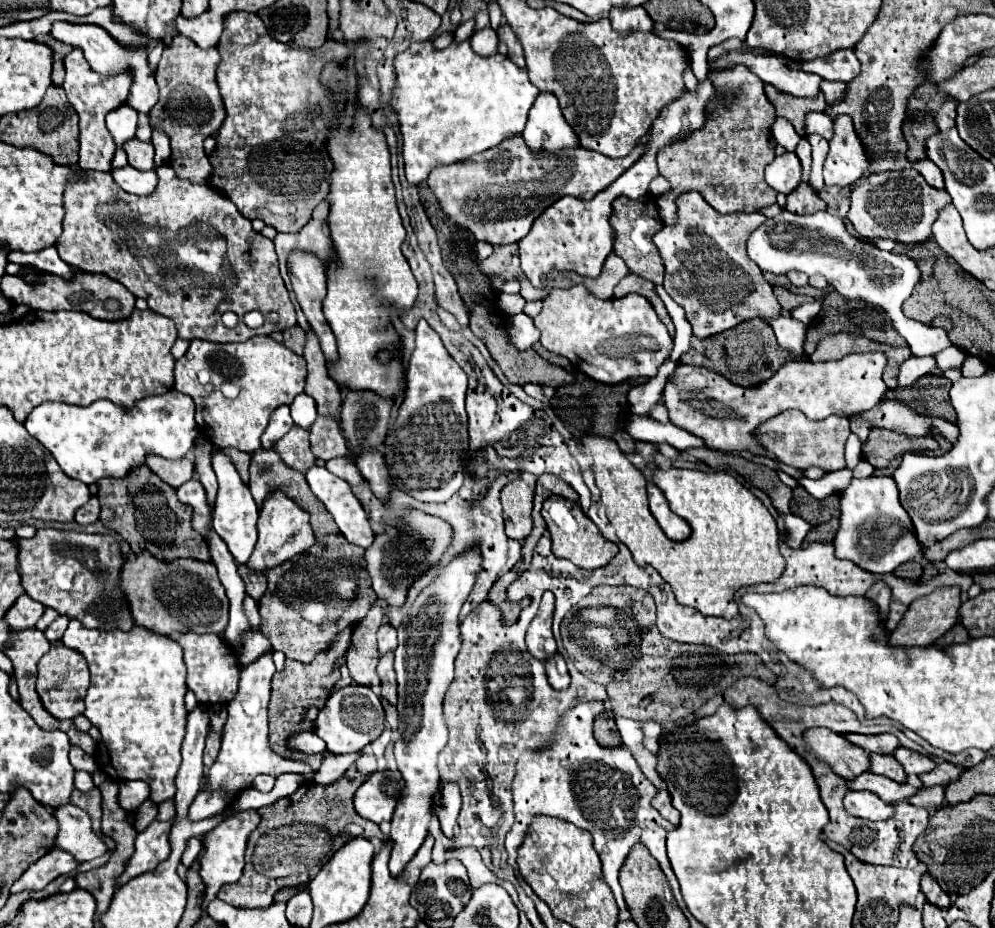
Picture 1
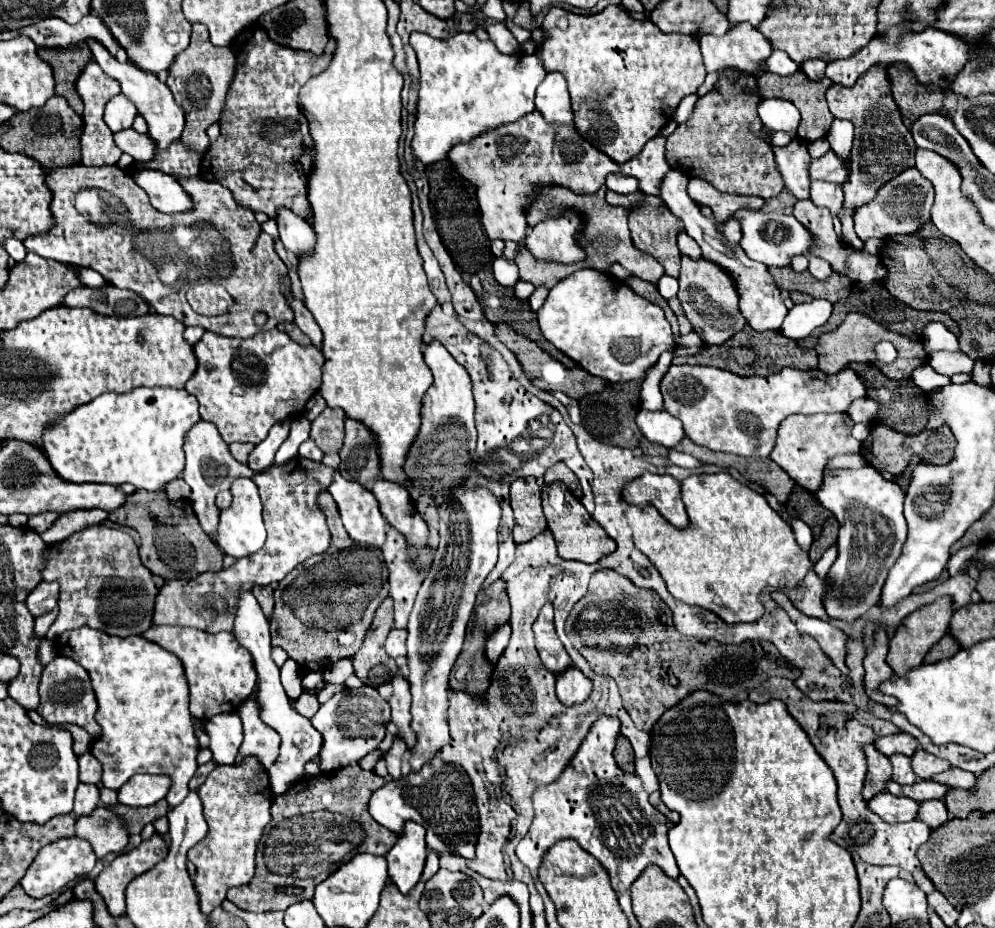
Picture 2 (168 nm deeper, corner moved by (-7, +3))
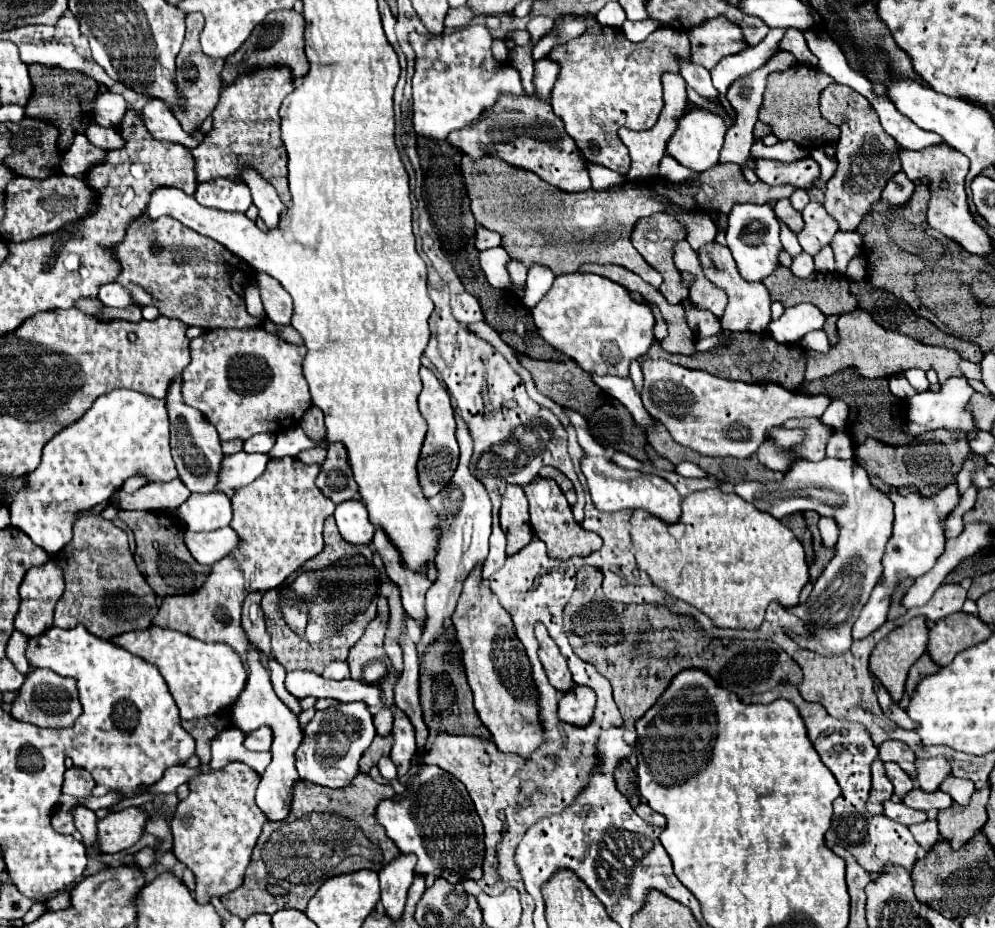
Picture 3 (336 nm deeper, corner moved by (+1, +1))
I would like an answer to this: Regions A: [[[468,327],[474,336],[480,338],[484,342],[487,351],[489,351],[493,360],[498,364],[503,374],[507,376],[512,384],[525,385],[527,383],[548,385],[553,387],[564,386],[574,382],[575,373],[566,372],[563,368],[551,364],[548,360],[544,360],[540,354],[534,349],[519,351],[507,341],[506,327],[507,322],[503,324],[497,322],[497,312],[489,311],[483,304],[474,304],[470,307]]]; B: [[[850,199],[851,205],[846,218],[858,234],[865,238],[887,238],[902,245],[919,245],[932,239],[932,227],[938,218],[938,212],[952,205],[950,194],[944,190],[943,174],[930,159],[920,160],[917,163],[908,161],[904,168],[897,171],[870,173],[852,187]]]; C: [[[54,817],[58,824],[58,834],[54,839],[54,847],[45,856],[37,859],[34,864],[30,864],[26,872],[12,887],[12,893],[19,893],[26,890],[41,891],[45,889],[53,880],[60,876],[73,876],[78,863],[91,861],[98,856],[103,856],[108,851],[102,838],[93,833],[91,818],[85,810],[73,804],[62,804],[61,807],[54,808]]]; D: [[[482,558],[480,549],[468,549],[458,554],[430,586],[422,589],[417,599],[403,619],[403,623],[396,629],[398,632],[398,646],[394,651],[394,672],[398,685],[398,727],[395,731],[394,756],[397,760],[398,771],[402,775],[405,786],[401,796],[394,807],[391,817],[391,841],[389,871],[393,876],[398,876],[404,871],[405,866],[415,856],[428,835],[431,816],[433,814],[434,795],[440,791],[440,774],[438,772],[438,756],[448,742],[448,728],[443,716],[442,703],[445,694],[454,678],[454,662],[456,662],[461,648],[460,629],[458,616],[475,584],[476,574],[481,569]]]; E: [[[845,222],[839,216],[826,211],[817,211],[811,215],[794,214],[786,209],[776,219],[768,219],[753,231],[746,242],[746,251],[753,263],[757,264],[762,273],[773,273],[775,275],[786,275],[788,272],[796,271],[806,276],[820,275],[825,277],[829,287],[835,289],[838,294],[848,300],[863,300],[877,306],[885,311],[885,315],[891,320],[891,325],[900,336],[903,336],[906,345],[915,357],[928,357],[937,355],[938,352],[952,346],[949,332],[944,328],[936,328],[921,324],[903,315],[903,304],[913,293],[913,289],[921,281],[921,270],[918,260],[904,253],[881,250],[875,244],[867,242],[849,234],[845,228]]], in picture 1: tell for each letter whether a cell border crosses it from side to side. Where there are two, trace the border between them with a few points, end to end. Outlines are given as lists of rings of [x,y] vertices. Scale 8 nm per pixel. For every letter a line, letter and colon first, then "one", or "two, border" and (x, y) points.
A: one
B: two, border (913, 163), (912, 165), (927, 182), (934, 187), (943, 189)
C: two, border (54, 847), (59, 847), (69, 853), (77, 863)
D: one
E: one

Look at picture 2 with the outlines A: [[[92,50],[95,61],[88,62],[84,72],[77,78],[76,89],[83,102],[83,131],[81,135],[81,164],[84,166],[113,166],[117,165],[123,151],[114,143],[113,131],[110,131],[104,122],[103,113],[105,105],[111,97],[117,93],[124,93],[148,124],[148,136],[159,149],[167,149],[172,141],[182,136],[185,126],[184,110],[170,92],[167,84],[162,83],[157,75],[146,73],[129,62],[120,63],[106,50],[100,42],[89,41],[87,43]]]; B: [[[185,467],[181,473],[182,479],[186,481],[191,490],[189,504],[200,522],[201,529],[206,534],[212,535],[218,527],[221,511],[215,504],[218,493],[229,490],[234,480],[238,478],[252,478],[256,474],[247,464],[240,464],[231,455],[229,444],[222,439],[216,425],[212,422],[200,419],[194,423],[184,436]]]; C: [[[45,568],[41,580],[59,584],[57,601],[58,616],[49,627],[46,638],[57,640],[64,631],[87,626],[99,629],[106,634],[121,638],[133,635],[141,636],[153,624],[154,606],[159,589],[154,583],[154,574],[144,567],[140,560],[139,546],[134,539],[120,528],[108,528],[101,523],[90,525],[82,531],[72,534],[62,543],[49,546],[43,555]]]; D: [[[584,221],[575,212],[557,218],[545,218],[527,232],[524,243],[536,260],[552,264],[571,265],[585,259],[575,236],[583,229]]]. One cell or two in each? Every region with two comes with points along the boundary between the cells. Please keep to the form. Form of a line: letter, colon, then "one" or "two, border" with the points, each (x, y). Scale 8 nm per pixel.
A: two, border (95, 61), (109, 76), (112, 76), (119, 83), (121, 91)
B: one
C: one
D: one

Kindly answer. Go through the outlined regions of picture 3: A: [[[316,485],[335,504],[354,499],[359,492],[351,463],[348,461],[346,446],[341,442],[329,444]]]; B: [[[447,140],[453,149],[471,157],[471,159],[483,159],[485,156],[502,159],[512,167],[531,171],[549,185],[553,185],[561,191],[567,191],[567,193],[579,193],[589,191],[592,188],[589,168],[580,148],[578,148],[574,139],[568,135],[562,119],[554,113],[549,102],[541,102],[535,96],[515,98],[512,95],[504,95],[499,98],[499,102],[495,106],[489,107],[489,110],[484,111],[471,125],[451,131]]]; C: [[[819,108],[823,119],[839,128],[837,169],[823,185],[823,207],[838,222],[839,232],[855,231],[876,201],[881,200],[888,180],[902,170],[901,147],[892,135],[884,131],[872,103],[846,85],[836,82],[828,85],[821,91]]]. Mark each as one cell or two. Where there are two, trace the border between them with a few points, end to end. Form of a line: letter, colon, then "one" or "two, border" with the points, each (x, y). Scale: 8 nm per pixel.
A: one
B: one
C: one

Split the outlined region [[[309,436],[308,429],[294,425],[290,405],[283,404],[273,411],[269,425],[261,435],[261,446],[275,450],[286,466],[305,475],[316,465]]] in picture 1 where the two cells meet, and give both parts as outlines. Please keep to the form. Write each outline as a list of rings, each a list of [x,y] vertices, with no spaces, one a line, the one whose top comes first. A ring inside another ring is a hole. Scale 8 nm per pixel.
[[[283,404],[273,411],[269,419],[269,425],[265,433],[261,435],[261,446],[264,449],[272,449],[273,444],[280,440],[293,428],[294,420],[290,413],[290,405]]]
[[[293,425],[272,447],[286,466],[301,475],[307,474],[309,469],[316,465],[316,456],[311,452],[309,436],[308,429]]]

